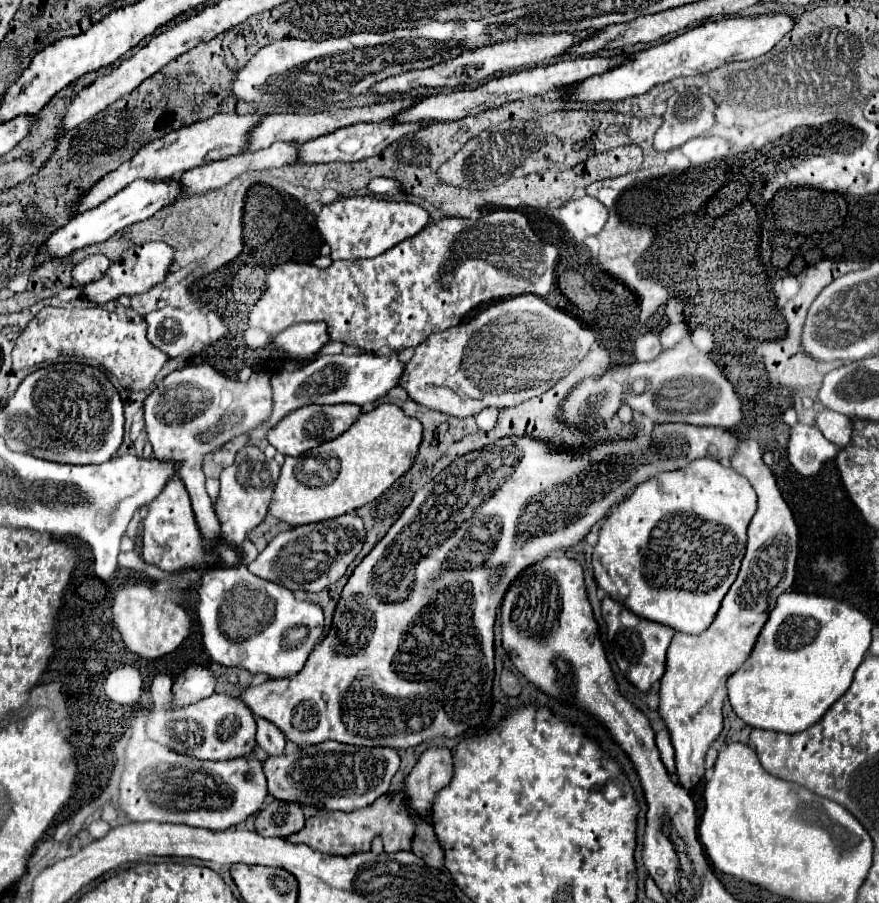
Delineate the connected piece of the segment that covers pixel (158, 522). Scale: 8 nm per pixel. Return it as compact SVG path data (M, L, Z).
M174 475L166 483L162 493L148 505L148 515L144 519L144 531L142 531L142 557L146 563L152 563L158 569L168 573L194 569L194 567L206 567L210 563L220 561L216 549L214 551L204 549L202 535L194 523L190 497L178 475Z

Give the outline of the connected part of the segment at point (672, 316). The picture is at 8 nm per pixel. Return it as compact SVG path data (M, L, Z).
M673 296L666 302L665 314L669 322L684 322L684 305L684 301L678 296Z

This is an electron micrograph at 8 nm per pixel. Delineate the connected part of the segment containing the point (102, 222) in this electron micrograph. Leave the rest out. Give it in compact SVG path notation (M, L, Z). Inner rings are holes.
M178 179L134 181L126 189L118 191L114 197L106 199L102 205L98 205L94 209L88 209L86 213L76 215L66 227L56 231L48 239L48 245L40 247L40 253L46 255L46 257L64 257L64 255L70 255L74 249L82 249L82 247L92 245L92 243L102 243L102 241L110 239L114 233L118 233L120 229L124 229L128 225L134 225L138 221L146 221L154 213L158 213L160 209L176 203L182 197L182 193L184 193L184 187Z

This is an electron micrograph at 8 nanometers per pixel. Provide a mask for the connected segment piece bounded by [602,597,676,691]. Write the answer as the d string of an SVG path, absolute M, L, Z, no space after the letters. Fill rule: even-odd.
M604 597L602 599L602 619L606 621L606 635L612 649L612 655L620 667L620 671L628 677L628 681L640 689L648 691L654 683L658 683L666 671L666 651L674 637L674 629L666 625L654 625L654 621L646 621L642 617L636 617L626 609L624 605L618 605L614 599Z

